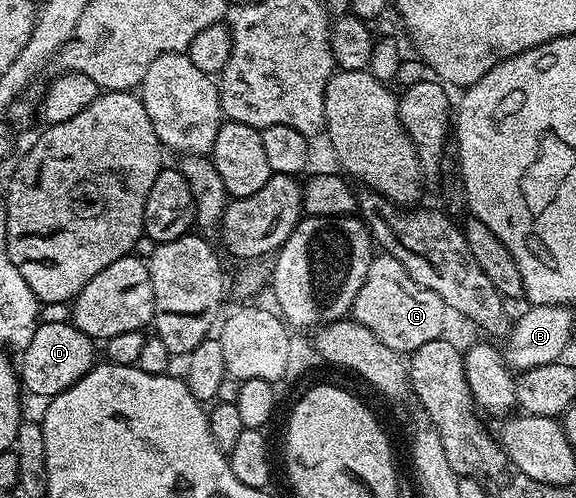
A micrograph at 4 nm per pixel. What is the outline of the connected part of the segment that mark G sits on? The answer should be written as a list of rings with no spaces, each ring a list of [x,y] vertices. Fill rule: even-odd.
[[[380,252],[372,256],[365,283],[361,283],[361,291],[357,291],[351,305],[350,316],[357,323],[369,327],[369,331],[373,331],[373,335],[377,335],[377,339],[394,353],[410,355],[417,347],[435,341],[435,334],[442,325],[442,302],[433,291],[429,291],[429,287],[421,287],[421,283],[417,283],[401,263],[397,263],[397,259]]]

